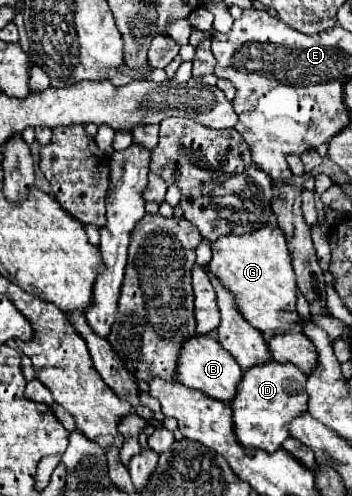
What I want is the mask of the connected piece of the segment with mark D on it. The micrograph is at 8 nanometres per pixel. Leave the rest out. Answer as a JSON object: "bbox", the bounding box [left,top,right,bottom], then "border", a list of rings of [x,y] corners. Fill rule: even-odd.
{"bbox":[230,359,308,451],"border":[[[274,359],[246,369],[242,387],[238,387],[238,395],[230,405],[234,411],[234,431],[238,441],[244,447],[258,447],[264,451],[280,449],[282,441],[290,435],[288,429],[294,417],[304,415],[308,409],[306,379],[308,375],[298,371],[292,363],[278,363]]]}

